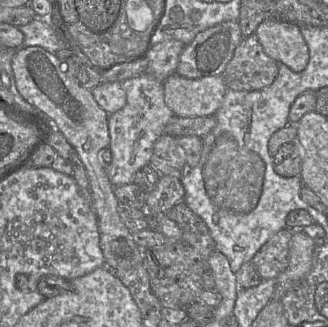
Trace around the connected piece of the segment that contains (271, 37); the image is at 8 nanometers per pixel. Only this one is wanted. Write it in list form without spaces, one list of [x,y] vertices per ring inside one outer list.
[[[266,17],[255,34],[264,52],[294,72],[303,71],[309,61],[309,49],[299,27],[293,23]]]

